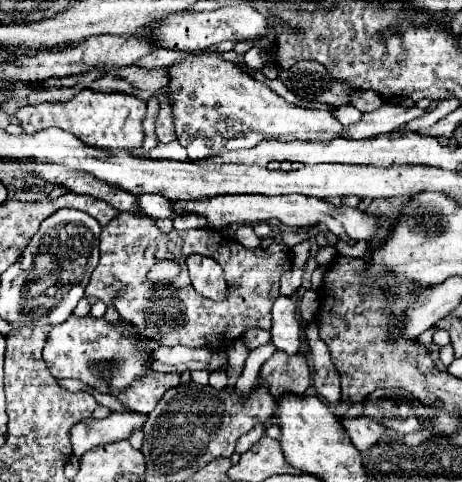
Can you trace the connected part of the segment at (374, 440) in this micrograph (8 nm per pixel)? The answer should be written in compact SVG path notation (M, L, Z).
M347 418L341 422L343 422L343 428L347 430L353 446L359 452L365 452L371 446L389 440L387 428L383 428L379 422L375 422L371 418Z

